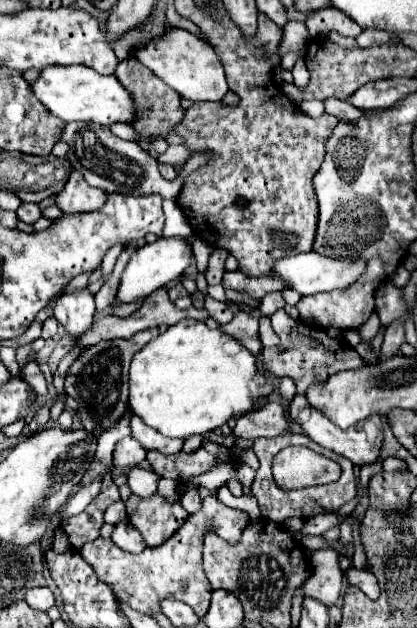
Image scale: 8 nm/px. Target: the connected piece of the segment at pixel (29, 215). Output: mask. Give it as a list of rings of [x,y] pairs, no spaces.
[[[22,203],[16,213],[18,213],[18,219],[22,223],[28,223],[28,225],[34,225],[42,217],[42,211],[36,203]]]

